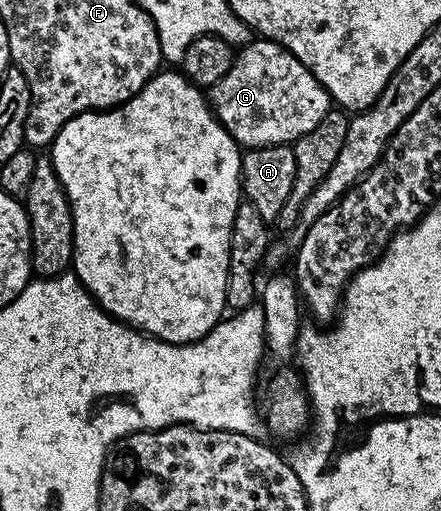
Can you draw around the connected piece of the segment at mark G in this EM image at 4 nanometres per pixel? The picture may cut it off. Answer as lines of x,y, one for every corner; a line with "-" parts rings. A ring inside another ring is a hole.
256,37
235,52
230,73
210,88
210,106
235,143
251,149
275,143
295,144
326,117
330,96
294,53
273,39

